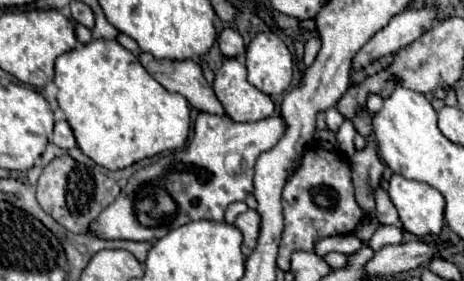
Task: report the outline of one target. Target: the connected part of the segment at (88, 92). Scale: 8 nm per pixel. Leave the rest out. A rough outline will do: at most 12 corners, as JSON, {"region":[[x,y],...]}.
{"region":[[116,39],[56,59],[78,147],[116,171],[184,147],[188,101]]}

